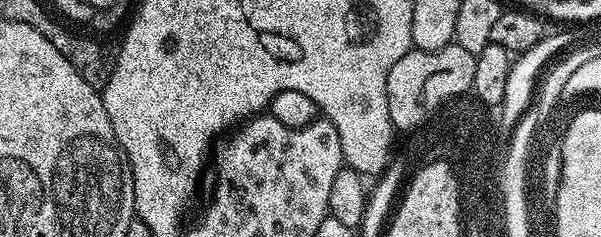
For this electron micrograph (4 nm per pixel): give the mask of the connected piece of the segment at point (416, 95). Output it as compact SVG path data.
M452 43L437 51L421 51L412 48L397 63L393 63L393 71L389 71L387 80L387 111L390 124L402 130L410 126L431 109L431 105L443 101L448 91L458 91L471 88L473 71L475 70L475 55L465 51L464 47Z

